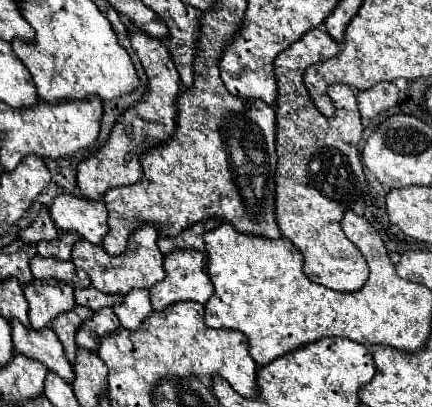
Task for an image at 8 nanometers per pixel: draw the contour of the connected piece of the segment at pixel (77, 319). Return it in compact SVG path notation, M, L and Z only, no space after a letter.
M76 305L74 311L62 313L62 315L58 315L58 317L52 321L52 329L54 329L54 333L58 335L58 339L62 341L64 351L66 351L66 359L70 361L70 365L74 365L76 351L78 351L76 333L78 333L78 329L82 327L82 323L84 323L90 315L92 315L92 311L90 311L88 307Z

